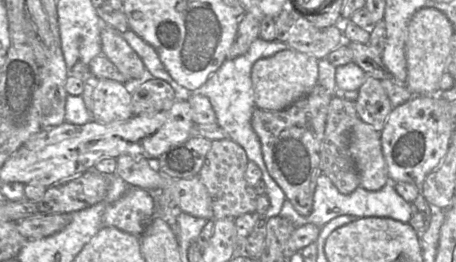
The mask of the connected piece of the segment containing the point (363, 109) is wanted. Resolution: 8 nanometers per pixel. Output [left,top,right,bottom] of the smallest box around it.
[354,75,393,132]

